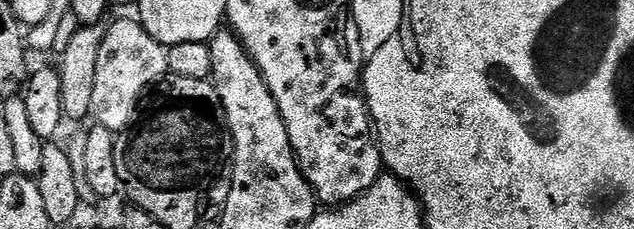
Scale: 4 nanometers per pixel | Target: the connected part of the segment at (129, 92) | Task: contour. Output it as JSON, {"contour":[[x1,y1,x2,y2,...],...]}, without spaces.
{"contour":[[139,20,116,21,112,26,109,24,98,51,98,75,94,75,91,116,95,124,117,135,125,132,135,122,146,94,157,81,167,76,168,50,146,32]]}

